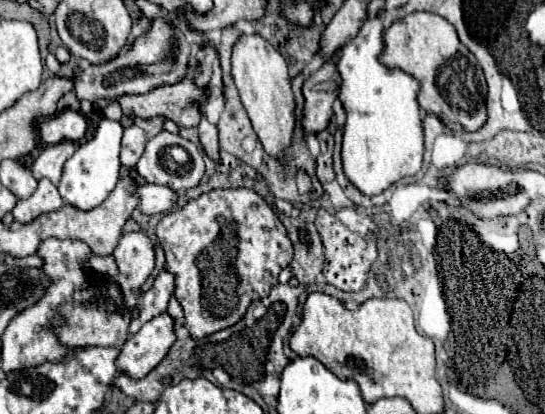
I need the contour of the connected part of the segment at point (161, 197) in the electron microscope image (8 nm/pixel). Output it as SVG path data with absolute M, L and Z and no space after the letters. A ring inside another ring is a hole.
M143 184L137 188L139 196L139 208L143 214L165 214L169 212L177 200L179 194L171 190L169 186L159 186L159 184Z

